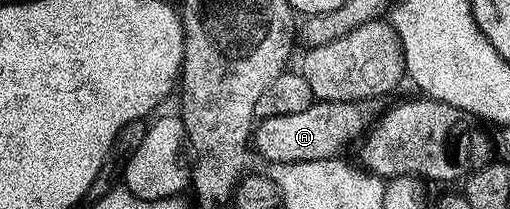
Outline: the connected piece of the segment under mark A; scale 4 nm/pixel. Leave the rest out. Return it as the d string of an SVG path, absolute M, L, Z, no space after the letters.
M316 100L310 108L306 108L306 112L259 119L254 126L254 150L256 146L257 152L268 164L322 160L339 155L340 146L346 145L356 137L359 139L365 133L370 122L368 106L369 103L364 100L357 102Z

